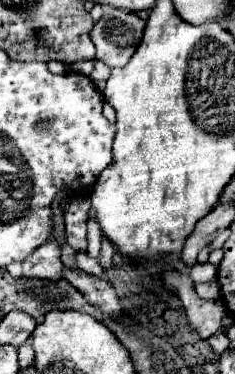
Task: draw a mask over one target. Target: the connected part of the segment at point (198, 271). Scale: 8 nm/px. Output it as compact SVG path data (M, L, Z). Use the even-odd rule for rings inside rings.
M196 263L194 267L190 267L190 277L194 283L212 283L212 281L218 281L218 275L216 275L216 267L212 263Z

